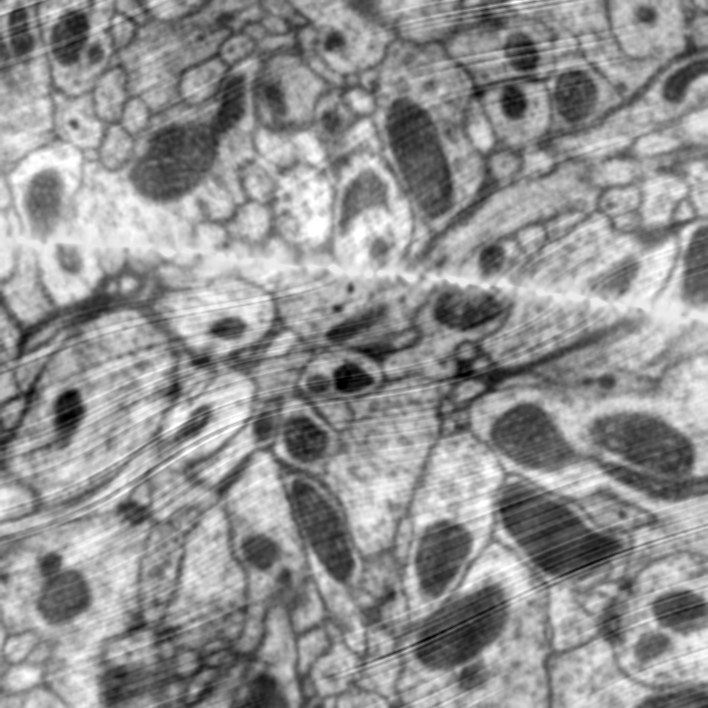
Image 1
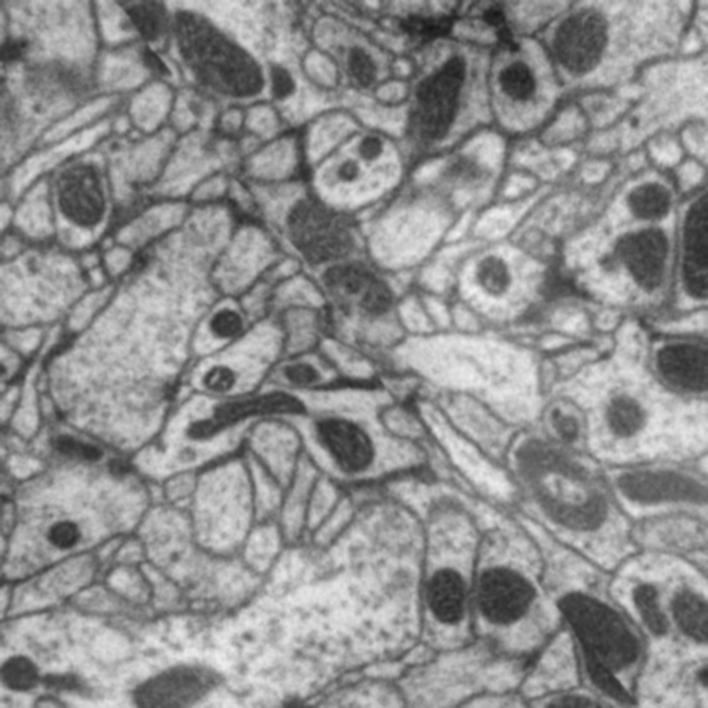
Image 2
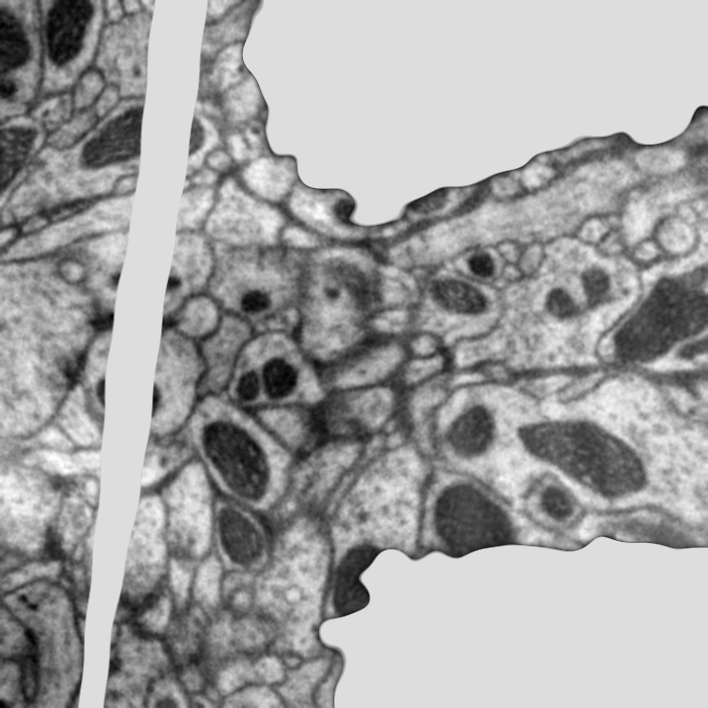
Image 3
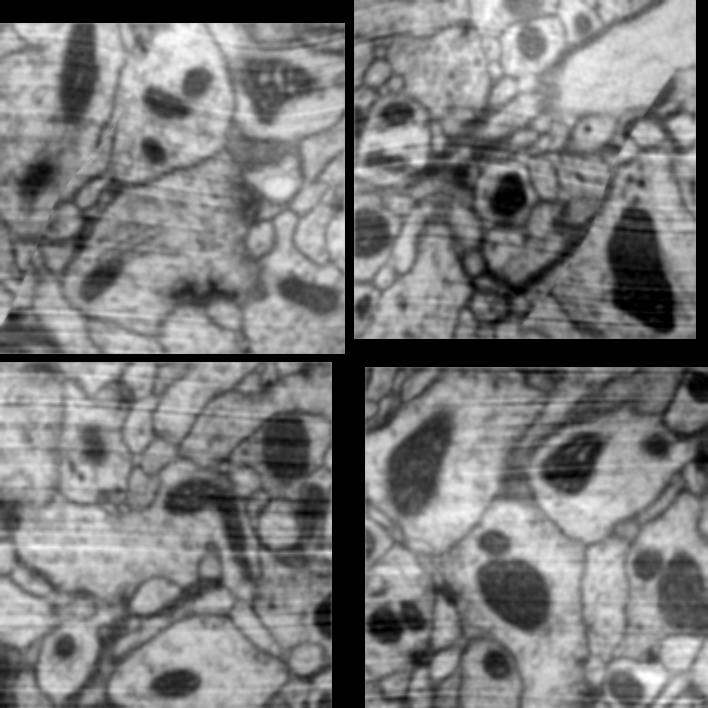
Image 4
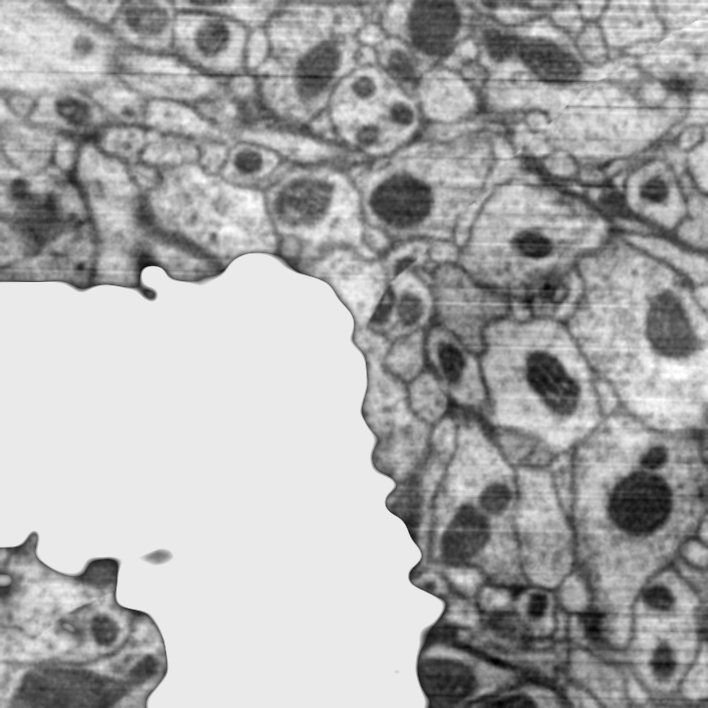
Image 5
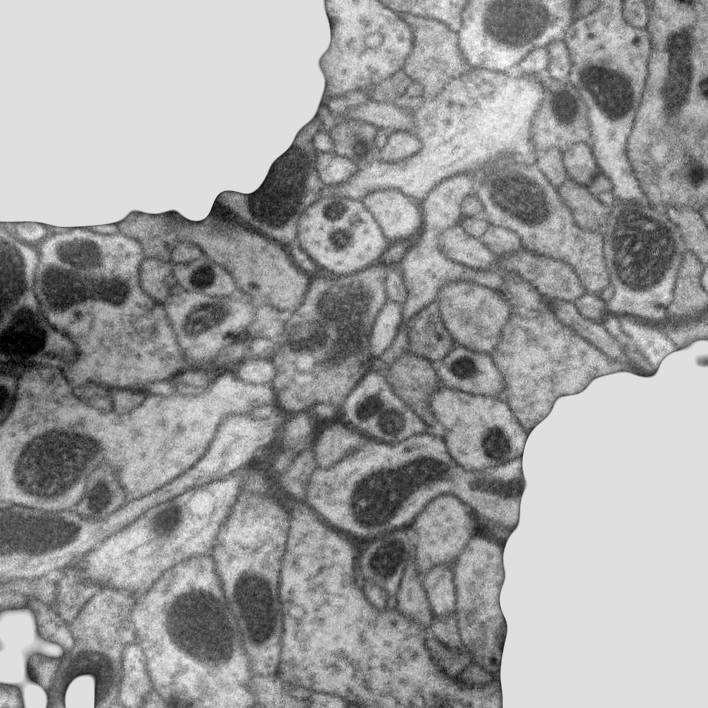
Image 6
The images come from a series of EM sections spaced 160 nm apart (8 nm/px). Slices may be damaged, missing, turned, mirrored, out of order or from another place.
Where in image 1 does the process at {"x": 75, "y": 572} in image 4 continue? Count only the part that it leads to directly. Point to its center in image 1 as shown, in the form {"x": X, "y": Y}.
{"x": 189, "y": 162}

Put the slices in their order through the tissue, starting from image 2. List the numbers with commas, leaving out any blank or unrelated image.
2, 6, 3, 1, 5, 4

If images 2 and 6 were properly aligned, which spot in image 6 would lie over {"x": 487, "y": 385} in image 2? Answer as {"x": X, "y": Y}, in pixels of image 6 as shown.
{"x": 190, "y": 431}

